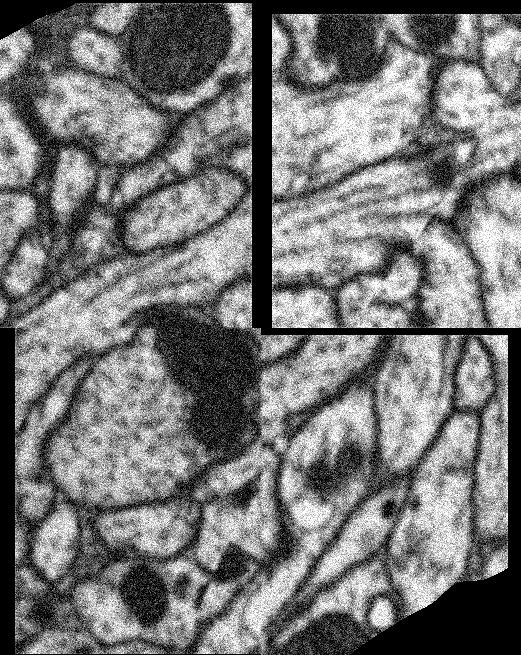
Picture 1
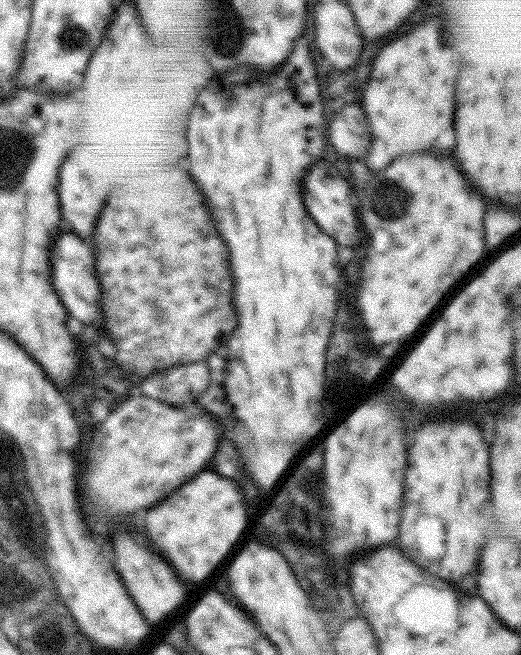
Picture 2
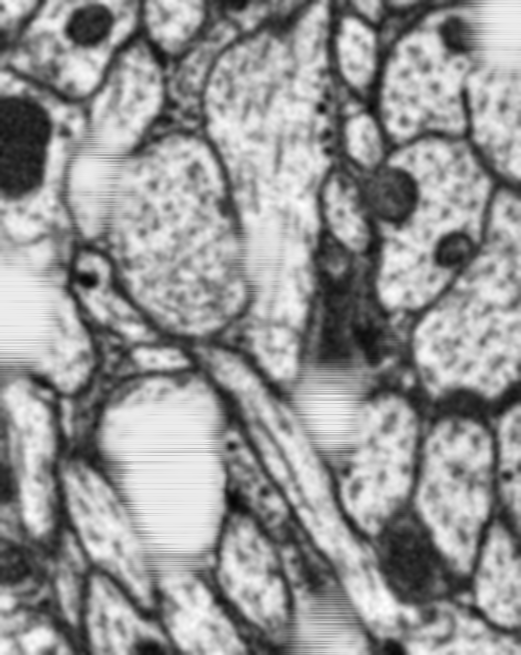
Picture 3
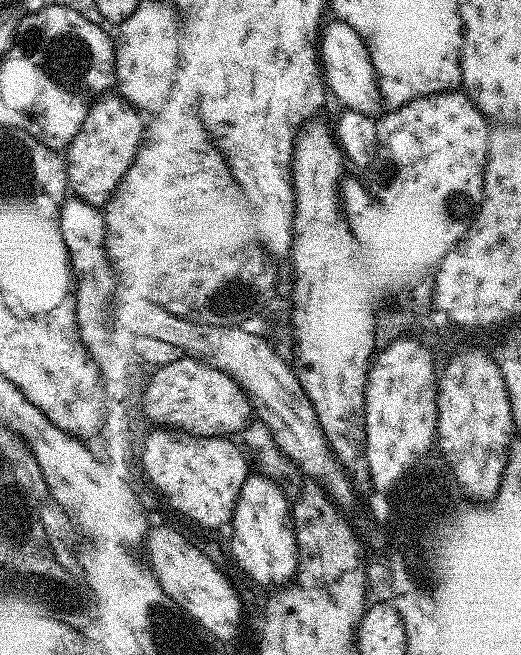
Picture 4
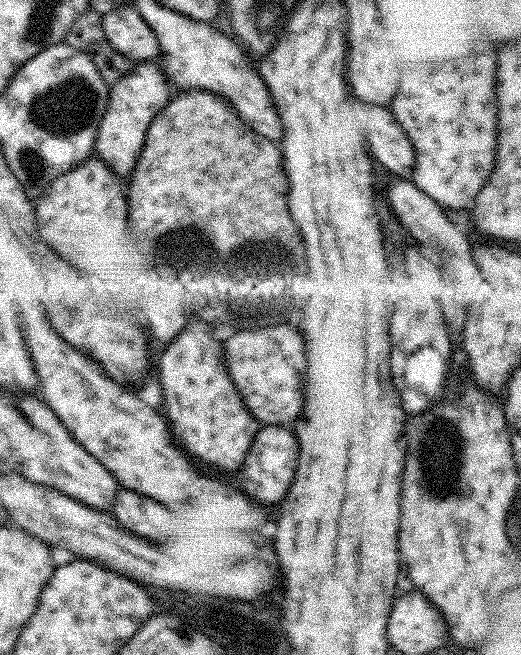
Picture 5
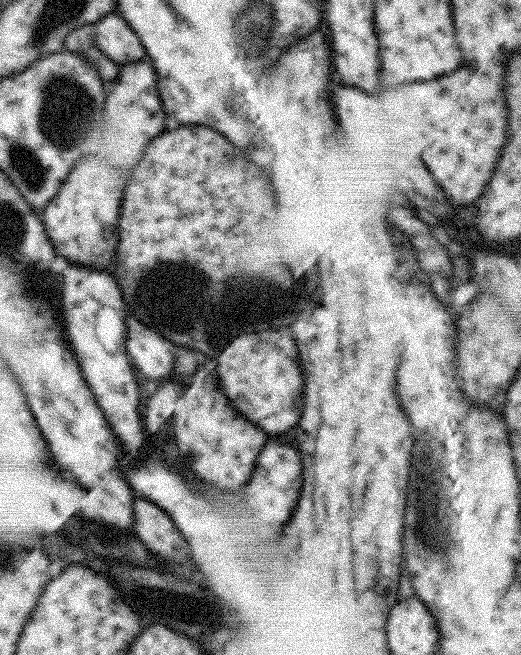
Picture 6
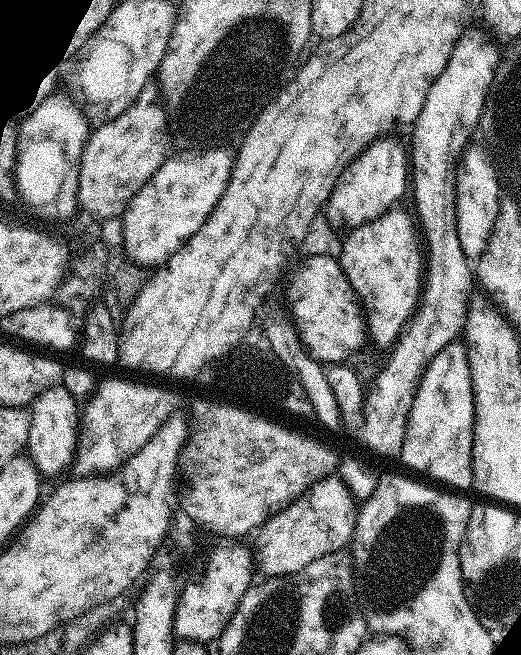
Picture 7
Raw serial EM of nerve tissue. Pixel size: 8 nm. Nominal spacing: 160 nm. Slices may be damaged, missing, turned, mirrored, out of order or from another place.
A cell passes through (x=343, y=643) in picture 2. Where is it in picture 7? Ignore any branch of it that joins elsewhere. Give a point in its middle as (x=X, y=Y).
(x=336, y=1)

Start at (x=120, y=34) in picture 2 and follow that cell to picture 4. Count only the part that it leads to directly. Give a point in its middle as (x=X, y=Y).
(x=108, y=143)

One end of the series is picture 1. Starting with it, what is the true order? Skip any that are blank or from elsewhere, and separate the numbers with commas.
1, 5, 6, 7, 4, 3, 2

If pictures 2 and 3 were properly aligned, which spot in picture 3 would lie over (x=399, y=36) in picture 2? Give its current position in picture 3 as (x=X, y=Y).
(x=411, y=37)

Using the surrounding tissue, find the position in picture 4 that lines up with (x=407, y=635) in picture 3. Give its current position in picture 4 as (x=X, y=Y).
(x=432, y=613)

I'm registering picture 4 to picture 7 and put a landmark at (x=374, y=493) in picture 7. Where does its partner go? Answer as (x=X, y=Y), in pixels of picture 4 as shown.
(x=63, y=241)

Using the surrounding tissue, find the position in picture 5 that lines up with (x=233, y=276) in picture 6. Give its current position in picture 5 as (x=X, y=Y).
(x=233, y=255)

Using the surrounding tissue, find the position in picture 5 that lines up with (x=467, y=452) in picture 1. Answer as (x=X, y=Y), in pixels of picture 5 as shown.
(x=64, y=471)

